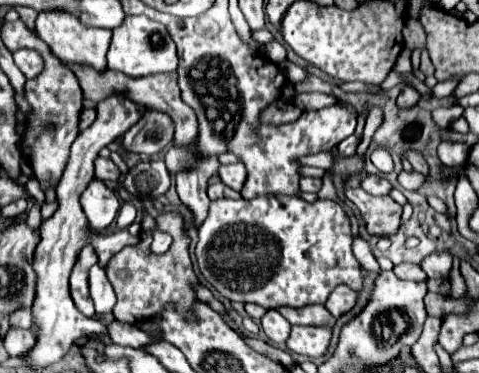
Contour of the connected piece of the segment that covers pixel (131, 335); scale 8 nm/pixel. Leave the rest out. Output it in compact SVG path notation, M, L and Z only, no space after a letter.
M114 320L108 326L110 339L114 343L122 343L122 345L130 345L134 349L140 349L144 343L152 343L152 339L142 333L138 327L131 326L129 324L122 324L119 321Z

